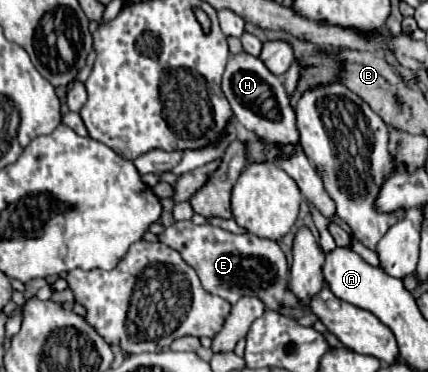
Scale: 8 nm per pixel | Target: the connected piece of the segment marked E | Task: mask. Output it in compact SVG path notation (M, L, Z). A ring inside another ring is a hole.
M191 220L175 222L169 226L159 240L169 248L181 252L183 260L195 268L203 288L209 294L221 296L235 304L241 296L255 294L265 302L267 308L279 310L279 306L299 306L297 298L287 288L287 260L275 240L259 238L255 234L231 234L219 226L203 224L195 226Z

